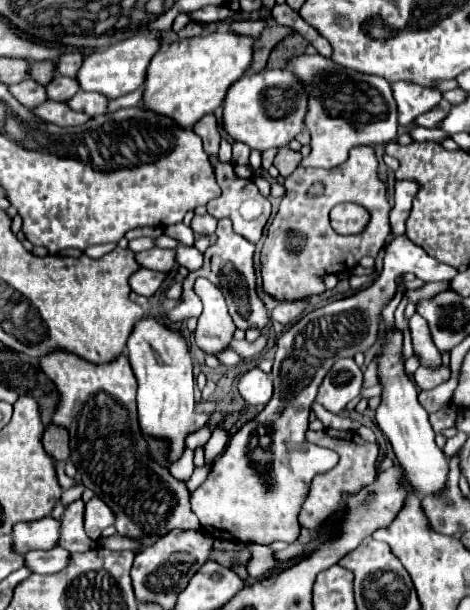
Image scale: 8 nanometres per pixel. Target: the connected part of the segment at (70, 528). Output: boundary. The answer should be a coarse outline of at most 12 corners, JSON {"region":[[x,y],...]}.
{"region":[[83,499],[73,501],[61,519],[59,545],[71,553],[97,545],[83,531]]}

